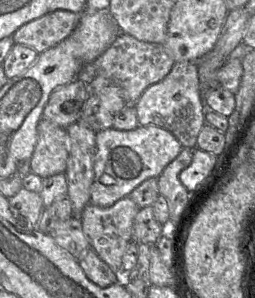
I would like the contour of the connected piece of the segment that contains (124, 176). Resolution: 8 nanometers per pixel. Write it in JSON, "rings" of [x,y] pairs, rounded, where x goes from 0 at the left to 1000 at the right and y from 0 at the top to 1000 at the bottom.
{"rings":[[[545,419],[506,440],[435,426],[380,443],[353,681],[392,695],[447,688],[471,668],[506,658],[561,607],[624,594],[714,497],[702,470],[671,443],[612,419]]]}

